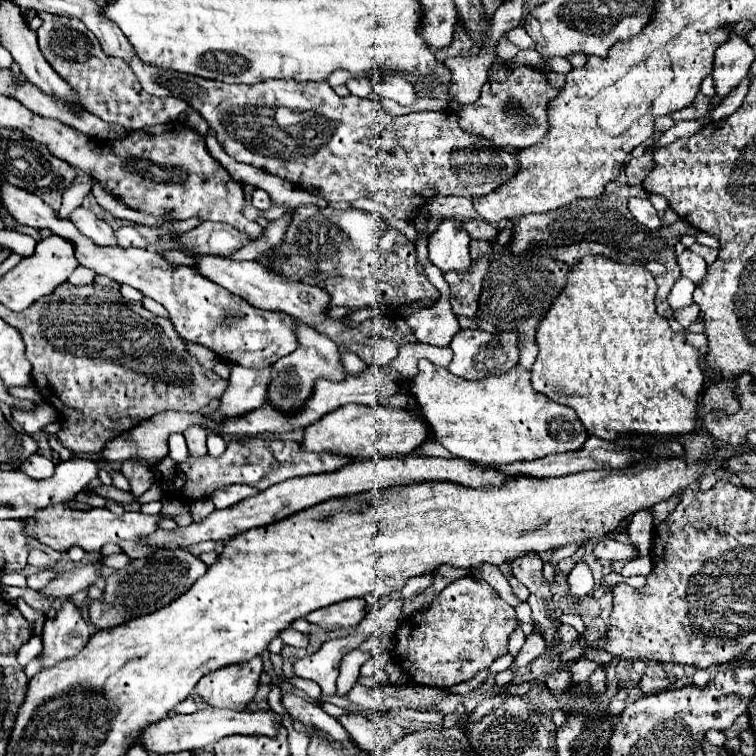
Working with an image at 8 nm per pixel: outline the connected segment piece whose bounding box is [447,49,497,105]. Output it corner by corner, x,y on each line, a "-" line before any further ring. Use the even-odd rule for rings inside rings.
487,49
485,53
477,53
473,59
465,59
465,57
447,59
447,65
455,77
453,83
449,85
449,93
461,105
473,103
479,97
479,91
487,81
487,69
491,67
495,57
497,55
493,55
493,51

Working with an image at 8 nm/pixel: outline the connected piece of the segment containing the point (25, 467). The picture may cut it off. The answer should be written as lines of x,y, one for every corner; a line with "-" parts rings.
39,453
29,455
21,463
21,471
25,471
33,479
47,479
47,477
51,477
53,475
53,469
55,469
55,463
49,457
39,455

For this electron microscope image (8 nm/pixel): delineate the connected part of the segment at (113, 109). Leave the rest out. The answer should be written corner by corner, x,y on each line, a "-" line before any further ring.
39,13
39,17
43,19
43,25
37,29
37,37
43,57
65,81
69,81
77,89
81,103
89,113
101,117
107,123
121,123
131,129
143,129
145,125
175,121
179,113
189,107
177,97
153,97
145,93
137,77
121,59
103,53
101,43
97,41
97,37
93,37
93,33
89,33
85,23
73,17
51,13

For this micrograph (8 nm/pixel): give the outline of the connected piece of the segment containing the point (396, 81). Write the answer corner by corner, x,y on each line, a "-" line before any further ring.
385,77
375,85
375,91
381,97
397,101
399,105
413,105
419,99
413,85
407,83
403,77

